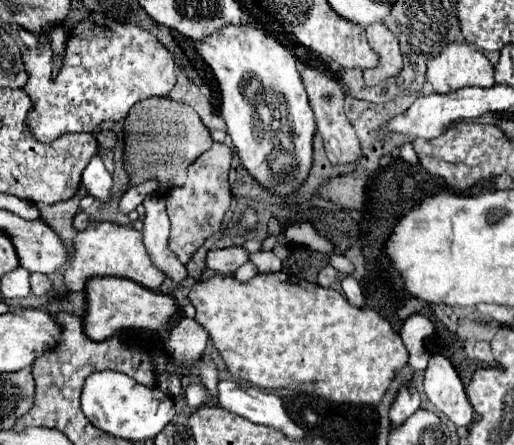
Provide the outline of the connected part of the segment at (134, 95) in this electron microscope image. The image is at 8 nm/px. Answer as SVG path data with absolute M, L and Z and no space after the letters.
M92 18L82 20L70 34L64 52L64 66L54 76L52 74L52 48L50 36L40 36L44 48L42 50L24 50L24 66L28 68L28 84L24 90L32 98L34 108L28 114L30 132L40 142L52 142L66 132L94 132L100 122L118 122L128 116L130 108L152 96L166 96L176 84L176 64L172 54L152 36L150 32L134 26L134 24L116 24L116 28L106 28L94 22Z

